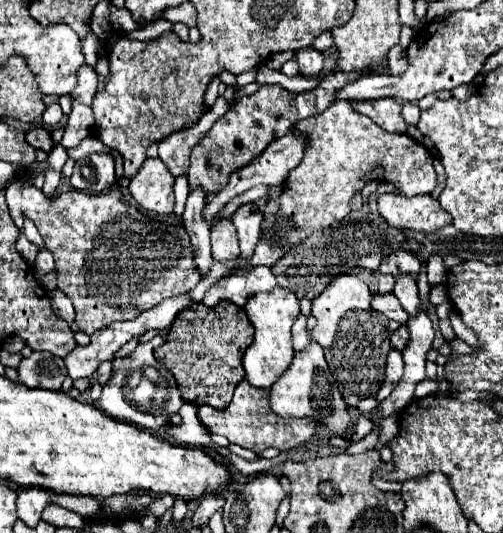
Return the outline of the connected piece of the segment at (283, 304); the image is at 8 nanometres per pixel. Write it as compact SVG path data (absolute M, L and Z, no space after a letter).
M276 286L272 294L254 294L248 298L244 306L252 326L254 326L254 340L244 352L244 370L246 380L252 382L256 388L270 388L276 378L290 366L294 348L292 348L292 334L290 328L300 314L300 300L294 292L284 290L282 286Z

